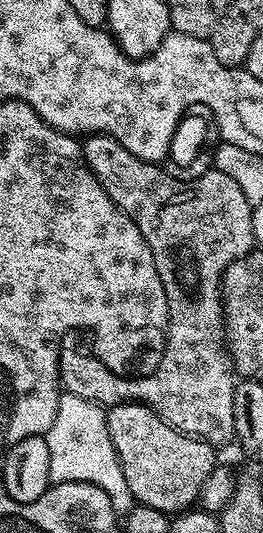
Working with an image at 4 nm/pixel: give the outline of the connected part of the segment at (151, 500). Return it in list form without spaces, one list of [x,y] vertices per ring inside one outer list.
[[[138,401],[113,405],[107,414],[106,427],[122,463],[122,475],[126,475],[126,487],[130,487],[133,502],[169,515],[191,510],[200,500],[202,483],[206,483],[210,471],[218,464],[217,450],[197,437],[178,432],[156,416],[149,405]]]

